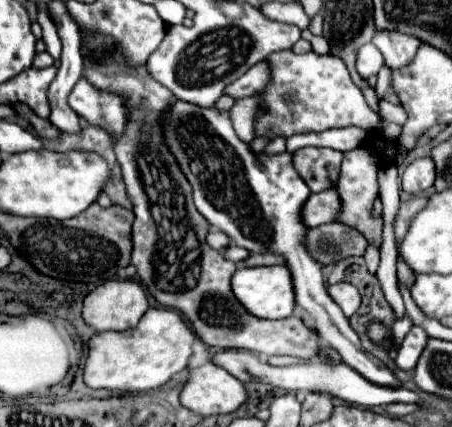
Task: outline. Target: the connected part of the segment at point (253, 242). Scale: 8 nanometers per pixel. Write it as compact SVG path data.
M175 100L165 112L163 136L181 164L183 174L193 186L197 210L209 220L209 224L223 230L237 246L247 248L249 252L283 254L293 276L297 306L309 316L309 320L313 320L313 328L319 332L325 346L337 350L345 364L355 368L367 380L381 386L399 386L393 372L381 360L361 348L359 336L351 328L349 320L327 294L321 264L317 264L307 252L307 228L301 222L301 206L311 192L295 172L291 154L283 152L277 156L257 156L237 138L229 112L199 108L183 100Z

